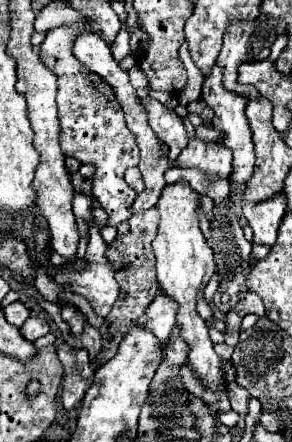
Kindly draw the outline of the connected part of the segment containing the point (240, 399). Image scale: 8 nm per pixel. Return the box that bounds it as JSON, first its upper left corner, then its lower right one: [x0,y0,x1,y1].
[226,360,250,420]

